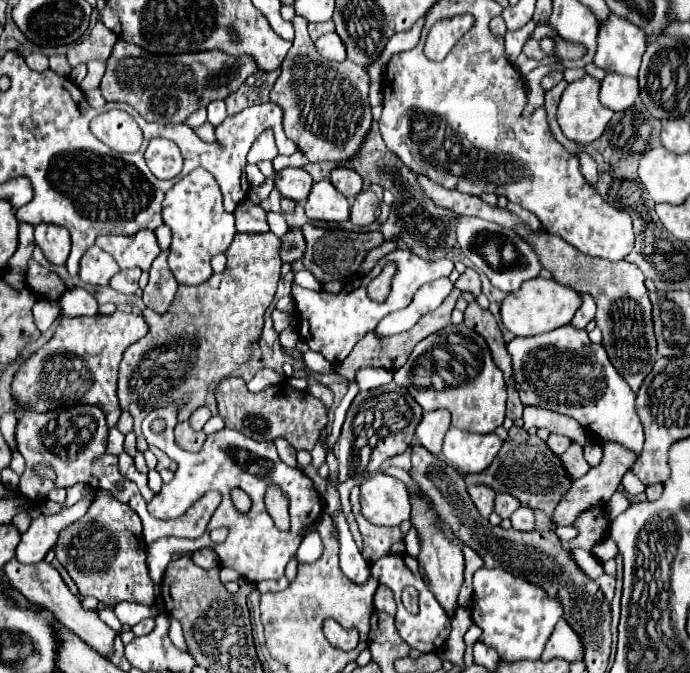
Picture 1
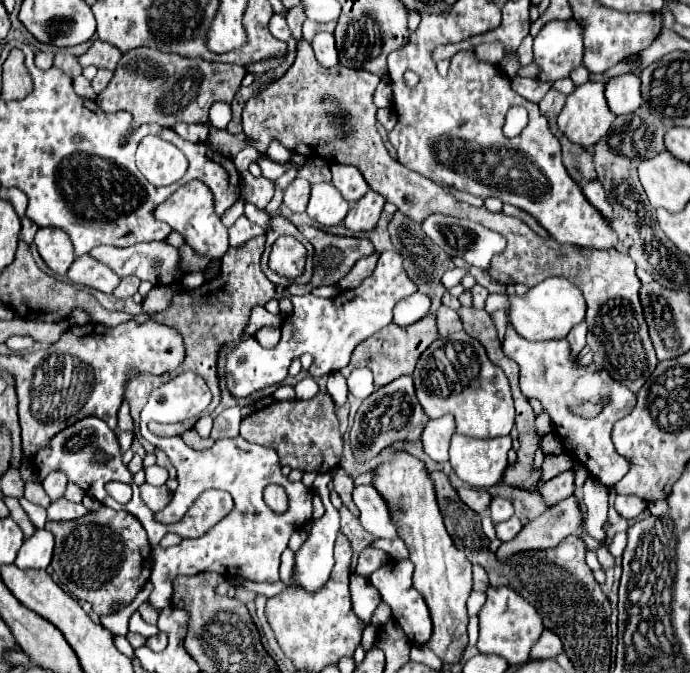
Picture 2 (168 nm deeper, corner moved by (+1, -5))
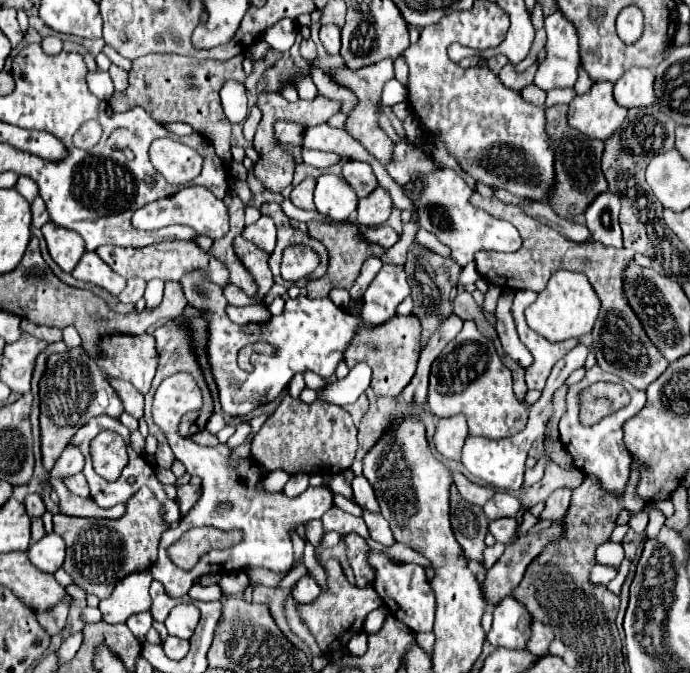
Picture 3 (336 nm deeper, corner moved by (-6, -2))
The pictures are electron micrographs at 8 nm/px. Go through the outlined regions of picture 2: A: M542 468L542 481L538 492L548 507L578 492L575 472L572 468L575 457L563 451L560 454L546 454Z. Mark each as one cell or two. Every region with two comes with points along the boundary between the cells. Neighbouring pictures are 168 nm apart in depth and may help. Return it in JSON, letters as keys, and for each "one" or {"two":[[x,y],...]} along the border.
{"A":{"two":[[572,468],[565,469],[541,482]]}}

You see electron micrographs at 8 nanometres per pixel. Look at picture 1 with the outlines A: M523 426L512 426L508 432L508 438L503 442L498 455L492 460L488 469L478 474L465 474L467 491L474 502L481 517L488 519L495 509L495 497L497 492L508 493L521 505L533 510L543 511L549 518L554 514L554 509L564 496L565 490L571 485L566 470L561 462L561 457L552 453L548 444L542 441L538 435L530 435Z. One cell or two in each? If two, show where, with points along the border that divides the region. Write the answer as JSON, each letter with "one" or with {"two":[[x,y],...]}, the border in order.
{"A":{"two":[[468,485],[470,483],[487,484],[496,492]]}}

